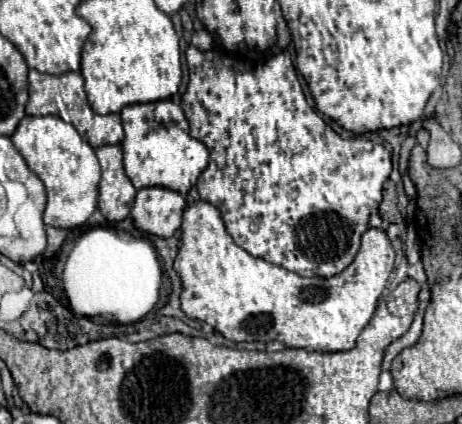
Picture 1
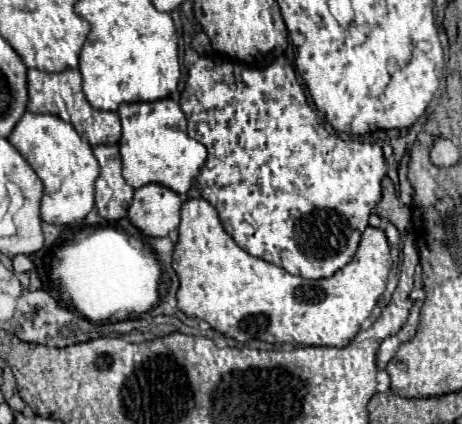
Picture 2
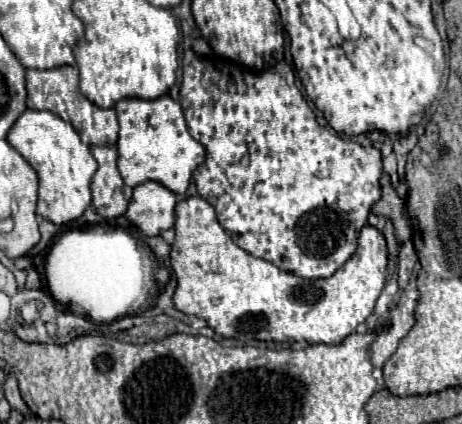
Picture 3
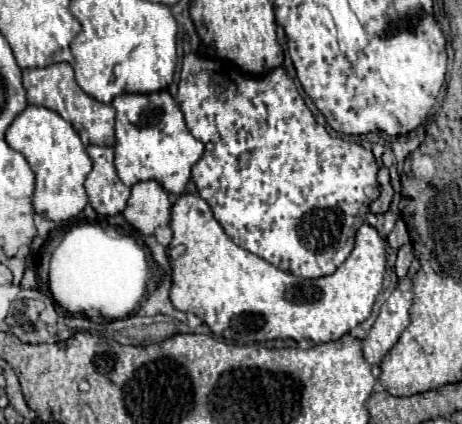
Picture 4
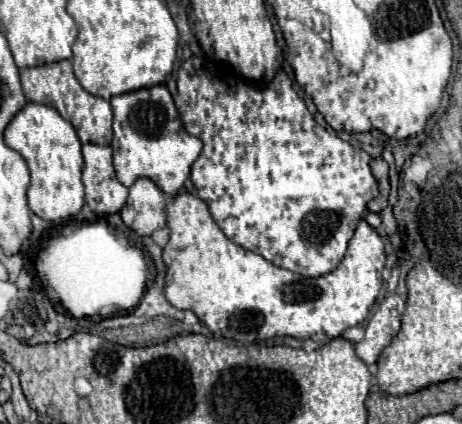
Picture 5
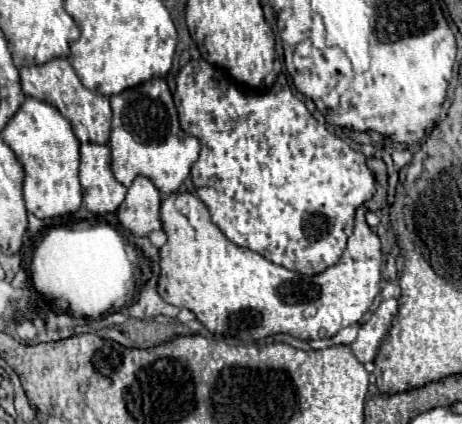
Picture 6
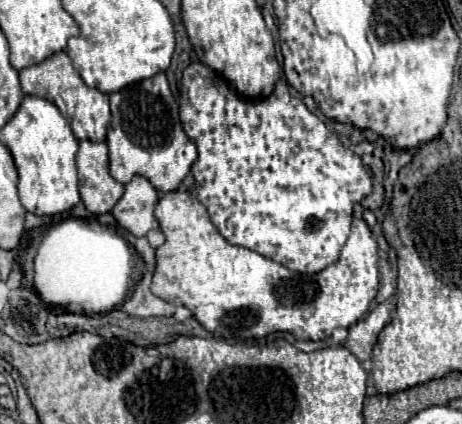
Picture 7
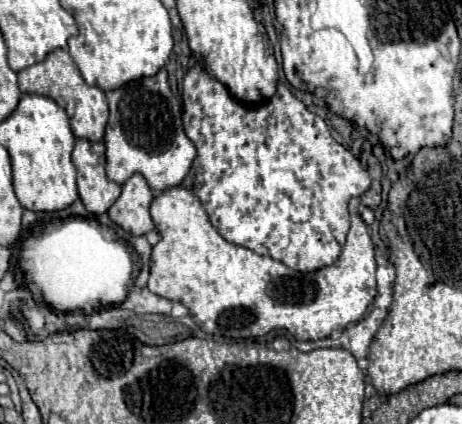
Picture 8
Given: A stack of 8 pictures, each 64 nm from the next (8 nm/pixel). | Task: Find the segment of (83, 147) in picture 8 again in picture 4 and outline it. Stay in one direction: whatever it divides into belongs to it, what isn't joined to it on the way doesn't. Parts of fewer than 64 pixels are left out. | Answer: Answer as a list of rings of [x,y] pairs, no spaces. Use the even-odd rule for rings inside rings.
[[[86,146],[94,168],[86,178],[86,192],[90,206],[100,216],[116,216],[126,208],[130,188],[122,184],[114,168],[114,148]]]

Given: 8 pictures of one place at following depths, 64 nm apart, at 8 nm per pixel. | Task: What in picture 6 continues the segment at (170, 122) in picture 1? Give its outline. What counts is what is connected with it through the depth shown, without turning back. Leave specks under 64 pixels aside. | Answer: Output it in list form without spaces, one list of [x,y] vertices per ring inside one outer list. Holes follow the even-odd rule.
[[[160,78],[124,90],[110,98],[114,110],[114,130],[110,134],[112,172],[116,180],[130,186],[136,176],[148,176],[162,194],[174,194],[190,174],[200,152],[200,140],[188,136],[178,124],[178,112],[168,84]]]

